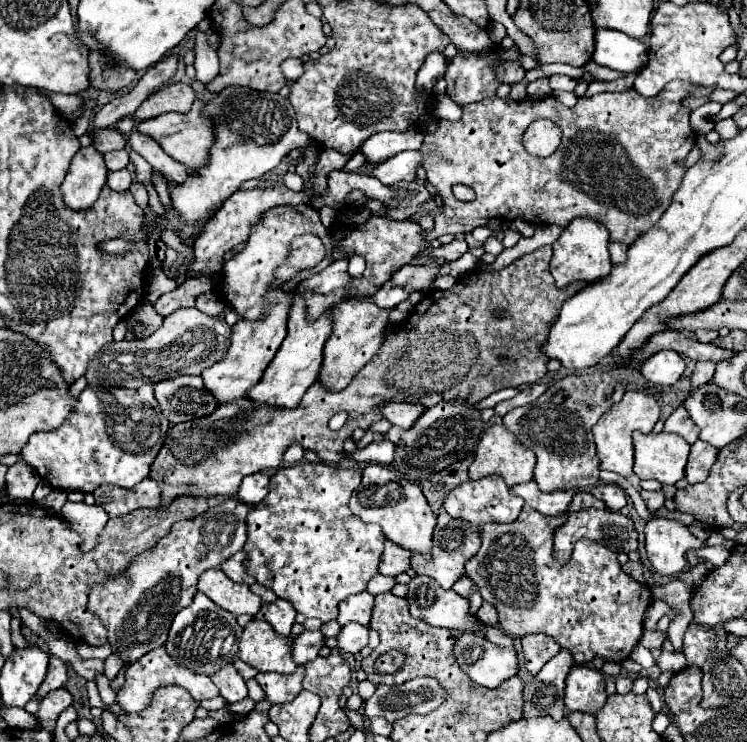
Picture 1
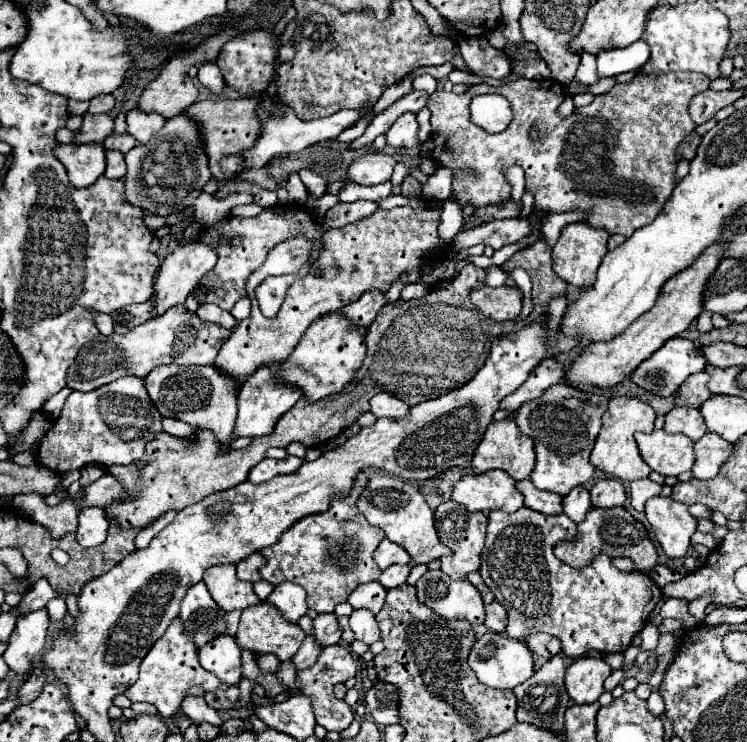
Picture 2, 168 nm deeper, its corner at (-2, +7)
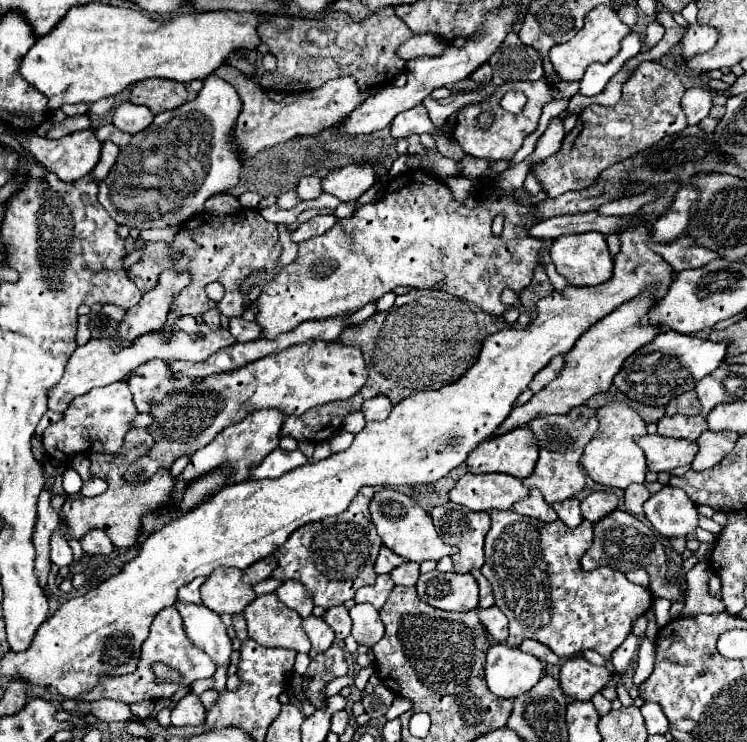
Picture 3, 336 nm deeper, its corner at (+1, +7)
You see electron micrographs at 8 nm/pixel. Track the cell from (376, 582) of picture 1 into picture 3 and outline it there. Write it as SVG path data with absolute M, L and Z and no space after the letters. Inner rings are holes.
M403 563L403 565L395 567L389 575L395 585L415 585L417 577L419 577L419 565L417 563Z

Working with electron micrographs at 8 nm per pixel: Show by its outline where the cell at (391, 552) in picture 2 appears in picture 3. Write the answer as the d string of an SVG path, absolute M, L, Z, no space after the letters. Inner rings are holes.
M381 547L381 551L379 551L379 557L377 557L377 561L375 561L375 573L389 573L393 567L399 567L399 565L403 565L405 563L405 559L401 557L401 555L397 555L397 553L393 553L389 547Z

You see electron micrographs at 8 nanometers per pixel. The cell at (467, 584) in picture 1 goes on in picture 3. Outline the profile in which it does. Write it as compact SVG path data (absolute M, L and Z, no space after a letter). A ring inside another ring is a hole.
M473 569L471 571L471 575L475 577L475 581L479 583L479 589L481 589L481 593L479 593L479 607L493 607L495 605L495 601L493 601L493 593L491 593L491 585L487 583L487 579L481 575L481 571L479 569Z

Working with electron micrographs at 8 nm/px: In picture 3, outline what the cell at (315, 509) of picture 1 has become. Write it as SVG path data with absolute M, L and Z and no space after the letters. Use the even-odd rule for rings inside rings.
M363 487L351 501L349 509L341 515L299 527L287 543L273 553L277 559L277 569L271 577L279 581L295 579L303 583L313 599L313 605L323 609L331 609L347 599L353 599L355 591L363 585L373 585L377 579L373 565L381 549L381 539L369 519L369 499L373 493L373 487Z

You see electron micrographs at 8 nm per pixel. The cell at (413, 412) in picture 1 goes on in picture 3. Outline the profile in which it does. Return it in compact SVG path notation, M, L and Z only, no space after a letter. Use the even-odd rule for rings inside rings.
M377 395L375 399L365 401L361 411L363 411L363 415L365 415L367 421L383 421L385 417L389 417L391 409L393 409L391 399L385 397L385 395Z

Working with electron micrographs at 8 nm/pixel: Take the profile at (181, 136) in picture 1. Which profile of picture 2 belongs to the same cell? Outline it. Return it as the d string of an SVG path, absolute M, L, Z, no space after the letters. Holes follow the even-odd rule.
M246 97L246 99L236 99L236 101L208 99L208 101L198 101L184 111L184 115L192 117L202 127L206 153L210 159L210 171L218 183L232 179L246 169L242 155L244 151L254 147L262 131L262 123L258 121L258 105L260 105L260 97Z

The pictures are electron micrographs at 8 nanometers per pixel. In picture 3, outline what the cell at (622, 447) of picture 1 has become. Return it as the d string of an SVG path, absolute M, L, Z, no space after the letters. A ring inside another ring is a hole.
M615 401L601 407L597 411L597 419L599 419L599 431L595 433L591 443L585 447L583 459L581 459L587 475L601 485L619 487L619 489L627 489L633 483L645 483L645 473L647 473L645 455L633 439L637 435L647 435L647 425L643 417L629 405Z

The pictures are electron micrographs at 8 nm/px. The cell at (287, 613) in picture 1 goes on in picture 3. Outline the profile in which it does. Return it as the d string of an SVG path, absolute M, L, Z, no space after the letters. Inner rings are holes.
M283 581L283 585L275 591L275 595L293 611L297 611L301 617L309 617L313 609L313 601L309 599L309 593L301 583L297 581Z

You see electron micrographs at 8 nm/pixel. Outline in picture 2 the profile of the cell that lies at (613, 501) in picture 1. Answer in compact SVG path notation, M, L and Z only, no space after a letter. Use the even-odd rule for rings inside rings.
M600 479L600 481L594 483L594 487L590 491L592 507L610 509L610 507L616 507L616 505L624 505L624 501L626 501L624 487L616 479Z

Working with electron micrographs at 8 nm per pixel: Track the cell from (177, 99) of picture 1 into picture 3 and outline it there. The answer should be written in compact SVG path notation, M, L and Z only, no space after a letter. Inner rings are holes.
M145 79L139 81L131 91L135 105L145 105L153 115L173 111L187 101L187 87L169 79Z

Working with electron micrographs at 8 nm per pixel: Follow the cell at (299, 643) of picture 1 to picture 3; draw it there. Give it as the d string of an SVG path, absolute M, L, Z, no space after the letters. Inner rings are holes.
M343 605L327 609L323 615L323 621L335 631L337 639L345 639L351 633L351 619L349 619L349 613Z

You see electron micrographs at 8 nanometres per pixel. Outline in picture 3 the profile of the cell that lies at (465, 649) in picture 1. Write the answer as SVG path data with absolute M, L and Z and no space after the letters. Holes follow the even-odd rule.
M493 643L487 651L483 675L491 693L513 699L529 691L543 677L543 665L533 655L519 651L519 647Z

